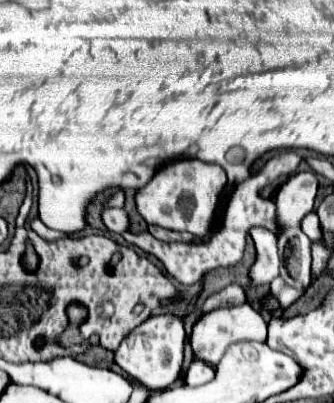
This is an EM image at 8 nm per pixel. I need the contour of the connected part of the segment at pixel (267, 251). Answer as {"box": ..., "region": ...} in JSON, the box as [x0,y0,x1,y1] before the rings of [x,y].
{"box":[249,227,280,284],"region":[[[253,227],[249,230],[255,248],[257,248],[257,260],[251,266],[251,280],[253,284],[265,284],[271,282],[279,274],[280,258],[277,248],[277,236],[263,227]]]}

